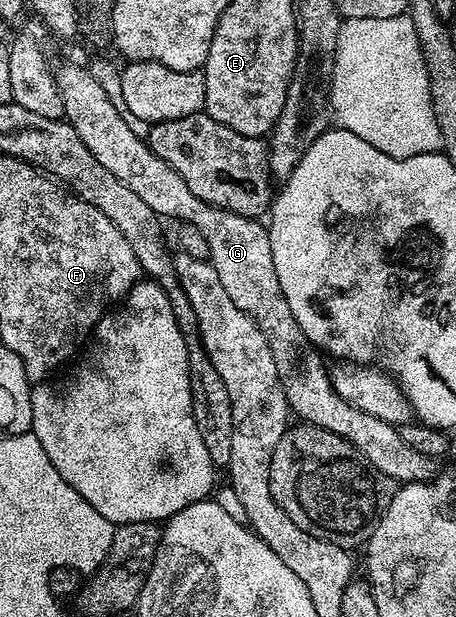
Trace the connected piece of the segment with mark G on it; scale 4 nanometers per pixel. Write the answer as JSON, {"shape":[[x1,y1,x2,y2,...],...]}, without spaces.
{"shape":[[64,64,61,68,55,69,54,75,58,94,62,94,64,120,74,130,74,134,78,134,78,138,82,138,82,142,86,142,86,150,90,150,90,154,94,154,94,158,98,158,98,162,102,162,102,166,106,166,106,170,110,170,110,174,114,174,114,178,118,178,118,182,122,182,122,186,130,186,130,190,134,190,134,194,138,194,138,198,142,198,142,202,146,202,146,206,150,206,150,210,157,216,161,218,169,216,172,222,193,224,198,226,198,230,202,230,202,238,206,238,208,243,210,262,214,266,214,270,218,270,218,278,226,289,226,295,234,301,234,306,238,306,238,310,242,310,242,314,246,314,256,323,258,330,262,330,262,334,270,346,276,369,280,375,280,385,284,388,284,397,288,399,289,409,295,415,297,412,300,415,297,417,301,421,313,424,315,428,322,428,326,432,332,432,335,436,341,436,343,440,347,440,353,449,359,452,365,460,369,460,379,472,386,474,391,480,395,480,401,485,433,479,438,472,437,461,432,460,426,454,418,454,411,446,406,446,406,442,402,442,402,434,397,425,387,424,382,422,382,418,374,418,374,414,366,414,362,410,351,408,332,389,332,377,326,368,320,365,319,358,321,359,321,357,315,351,303,352,300,349,300,344,305,343,304,332,298,326,294,314,290,314,290,302,286,302,286,294,282,294,282,286,278,286,278,270,274,270,274,254,270,250,267,227,259,219,234,214,227,208,215,208,213,204,202,202,202,198,198,198,190,190,190,186,186,186,186,182,182,182,180,175,166,161,158,158,158,154,154,154,154,150,148,148,147,139,141,133,139,136,131,128,133,125,126,119,125,113,116,108,114,102,110,102,106,90,102,90,98,78,94,78,92,71,85,65,83,68,80,64]]}

